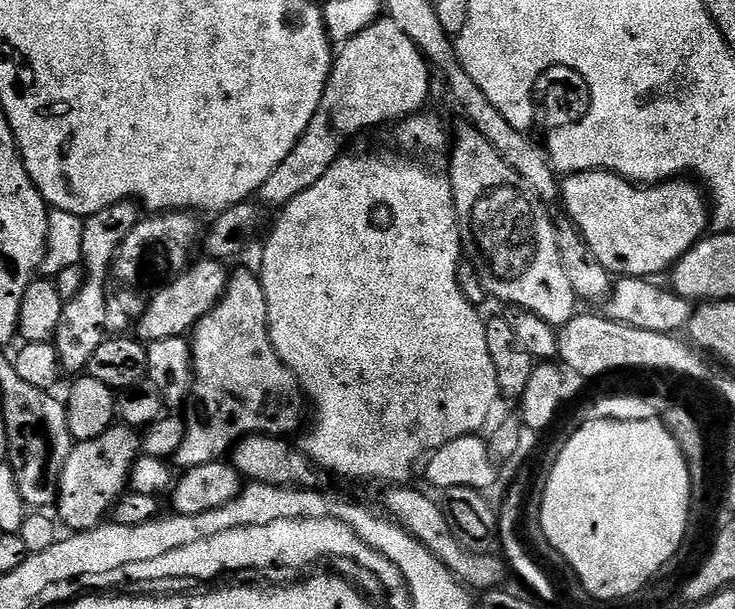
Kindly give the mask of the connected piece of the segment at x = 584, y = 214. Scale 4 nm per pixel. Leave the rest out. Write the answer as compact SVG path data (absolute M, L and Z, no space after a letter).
M574 172L565 180L568 181L562 184L562 200L564 196L567 219L584 235L590 250L594 250L594 258L598 258L613 277L659 277L656 276L659 272L667 273L709 231L709 197L705 189L691 179L673 178L663 184L641 186L622 179L614 172Z

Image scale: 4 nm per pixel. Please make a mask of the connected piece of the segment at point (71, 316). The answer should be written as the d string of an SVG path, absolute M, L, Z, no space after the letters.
M123 200L122 202L114 202L114 206L106 206L106 210L98 210L92 216L85 219L84 229L82 230L84 285L78 290L78 294L74 294L74 298L66 301L62 310L62 322L58 322L58 330L56 331L54 341L54 347L60 359L61 373L83 373L87 369L90 358L94 358L94 350L98 350L98 346L102 346L102 342L106 338L106 327L104 324L106 322L107 298L110 295L109 289L104 289L108 284L107 276L109 278L113 275L113 264L123 244L123 240L134 231L141 216L142 208L139 203Z

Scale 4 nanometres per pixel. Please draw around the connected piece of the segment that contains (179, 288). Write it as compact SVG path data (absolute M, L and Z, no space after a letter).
M197 259L187 272L168 282L172 284L158 289L156 297L151 297L147 301L147 308L138 321L138 327L140 327L138 336L141 341L151 342L191 333L196 323L222 299L224 292L228 289L230 272L224 269L227 267L221 261L203 259L200 261Z

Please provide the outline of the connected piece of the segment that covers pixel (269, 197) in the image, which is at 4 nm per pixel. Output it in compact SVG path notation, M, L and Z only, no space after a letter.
M381 18L366 26L362 34L350 38L339 45L332 62L332 73L322 102L310 118L310 126L302 134L300 141L290 150L290 154L266 178L260 187L258 200L261 205L283 210L298 194L306 194L318 178L334 166L334 162L345 155L348 143L355 136L363 134L367 128L408 119L425 111L428 91L432 88L430 65L424 59L420 48L402 34L399 26L387 18Z

